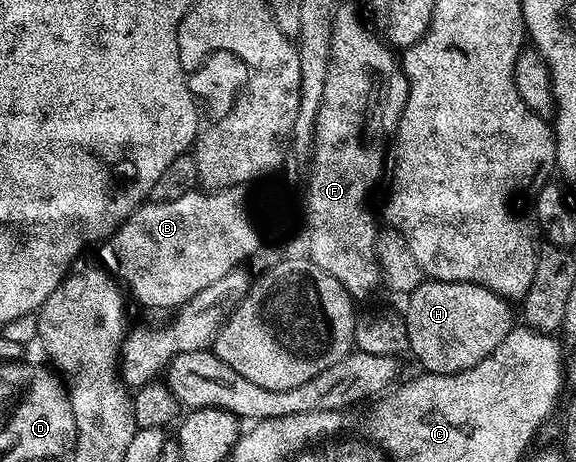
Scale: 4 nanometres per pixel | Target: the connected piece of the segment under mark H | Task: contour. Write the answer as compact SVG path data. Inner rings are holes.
M426 281L408 292L409 304L403 310L403 318L407 325L409 338L409 351L419 362L424 370L431 375L454 375L463 369L471 369L483 361L483 357L490 355L507 337L507 333L515 326L510 300L504 295L496 295L491 289L481 287L478 283L439 283Z

